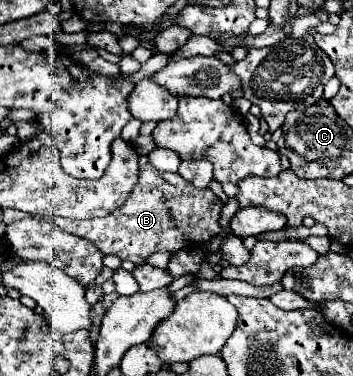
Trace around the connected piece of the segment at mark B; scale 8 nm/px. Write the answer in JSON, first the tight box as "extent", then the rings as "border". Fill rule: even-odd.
{"extent":[53,163,221,265],"border":[[[147,163],[139,171],[139,183],[135,191],[129,195],[123,207],[115,209],[111,215],[103,219],[63,219],[55,217],[53,223],[63,231],[85,237],[93,241],[105,255],[113,253],[119,259],[133,261],[135,265],[143,265],[149,255],[157,251],[181,251],[191,245],[205,245],[211,239],[219,237],[221,231],[221,199],[211,189],[199,189],[179,173],[167,173],[151,167]]]}

